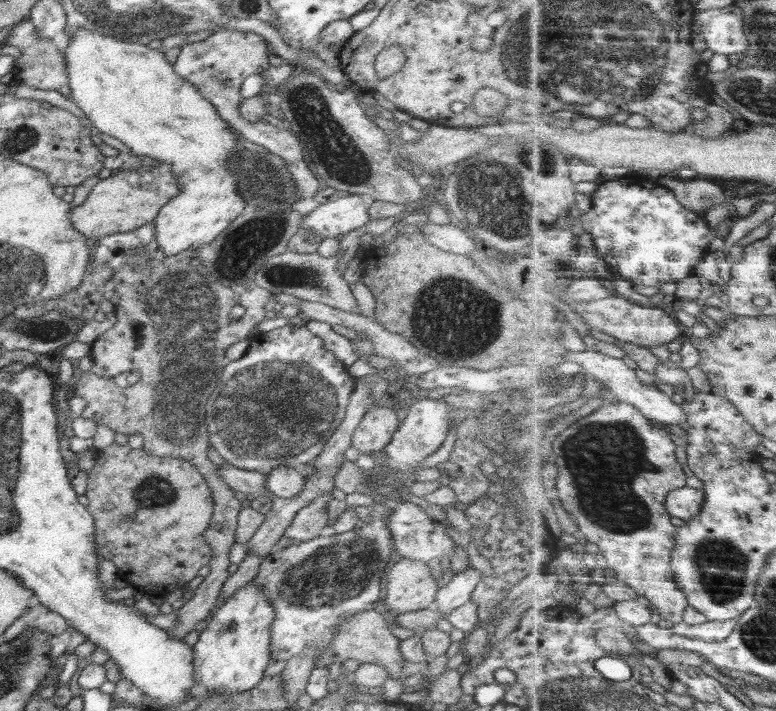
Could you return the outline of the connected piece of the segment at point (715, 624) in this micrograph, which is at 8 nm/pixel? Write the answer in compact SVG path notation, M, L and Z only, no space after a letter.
M738 619L732 620L717 620L708 621L706 624L692 625L682 621L677 625L674 624L672 627L676 634L682 636L694 638L694 639L704 639L708 642L714 641L724 641L728 640L728 637L734 634L736 630L736 625L740 622Z

